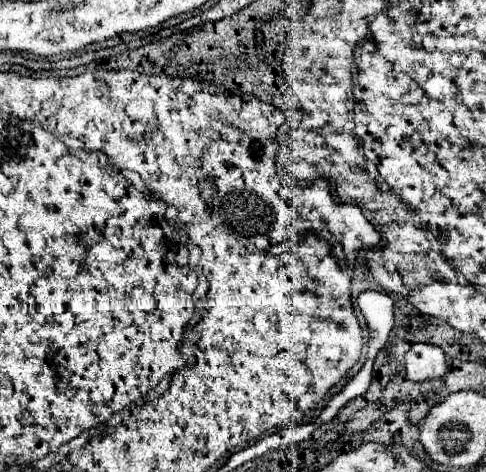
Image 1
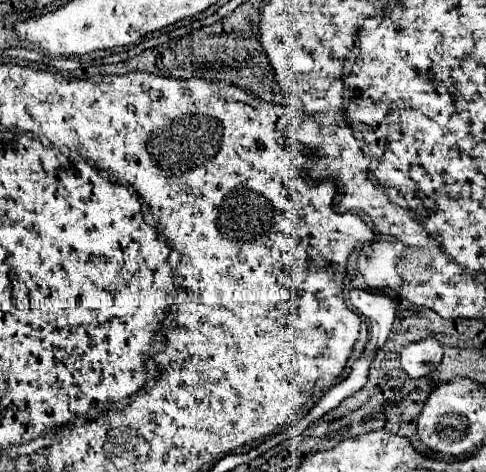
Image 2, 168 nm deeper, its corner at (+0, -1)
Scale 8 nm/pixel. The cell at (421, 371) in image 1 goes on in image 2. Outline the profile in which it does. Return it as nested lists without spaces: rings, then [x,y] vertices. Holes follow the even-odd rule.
[[[434,337],[410,343],[400,351],[400,363],[410,377],[430,375],[442,363],[442,347]]]

